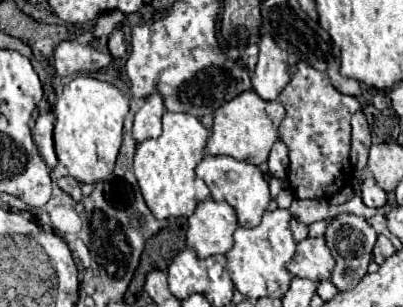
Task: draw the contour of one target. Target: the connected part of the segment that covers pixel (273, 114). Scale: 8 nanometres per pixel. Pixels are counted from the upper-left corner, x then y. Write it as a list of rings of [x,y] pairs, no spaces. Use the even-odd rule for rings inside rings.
[[[249,90],[217,108],[213,118],[215,124],[205,152],[211,156],[231,156],[259,166],[267,160],[271,146],[279,138],[279,124],[285,118],[285,108],[279,102],[267,102]]]

